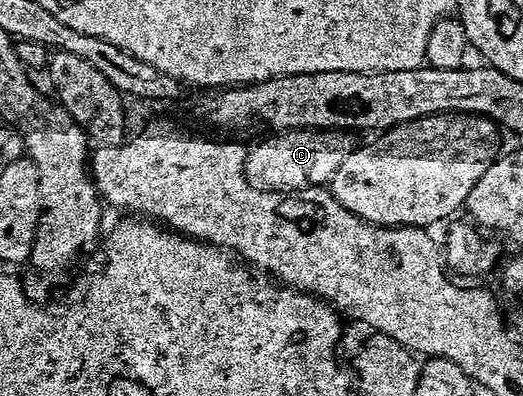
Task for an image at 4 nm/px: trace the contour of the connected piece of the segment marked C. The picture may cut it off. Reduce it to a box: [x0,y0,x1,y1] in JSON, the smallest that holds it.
[245,130,357,192]

